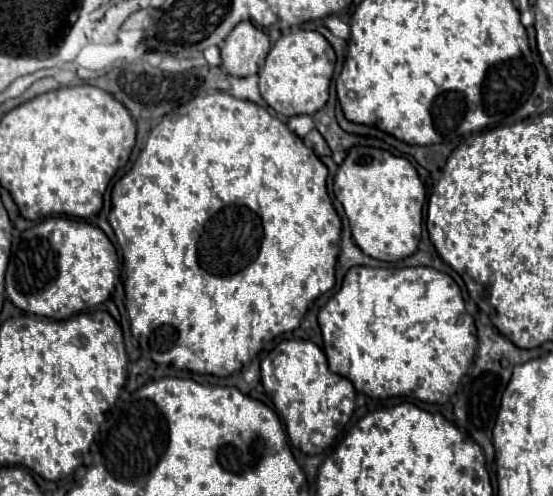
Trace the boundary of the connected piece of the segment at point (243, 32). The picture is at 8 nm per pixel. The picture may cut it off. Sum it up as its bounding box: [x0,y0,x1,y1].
[221,21,269,77]

